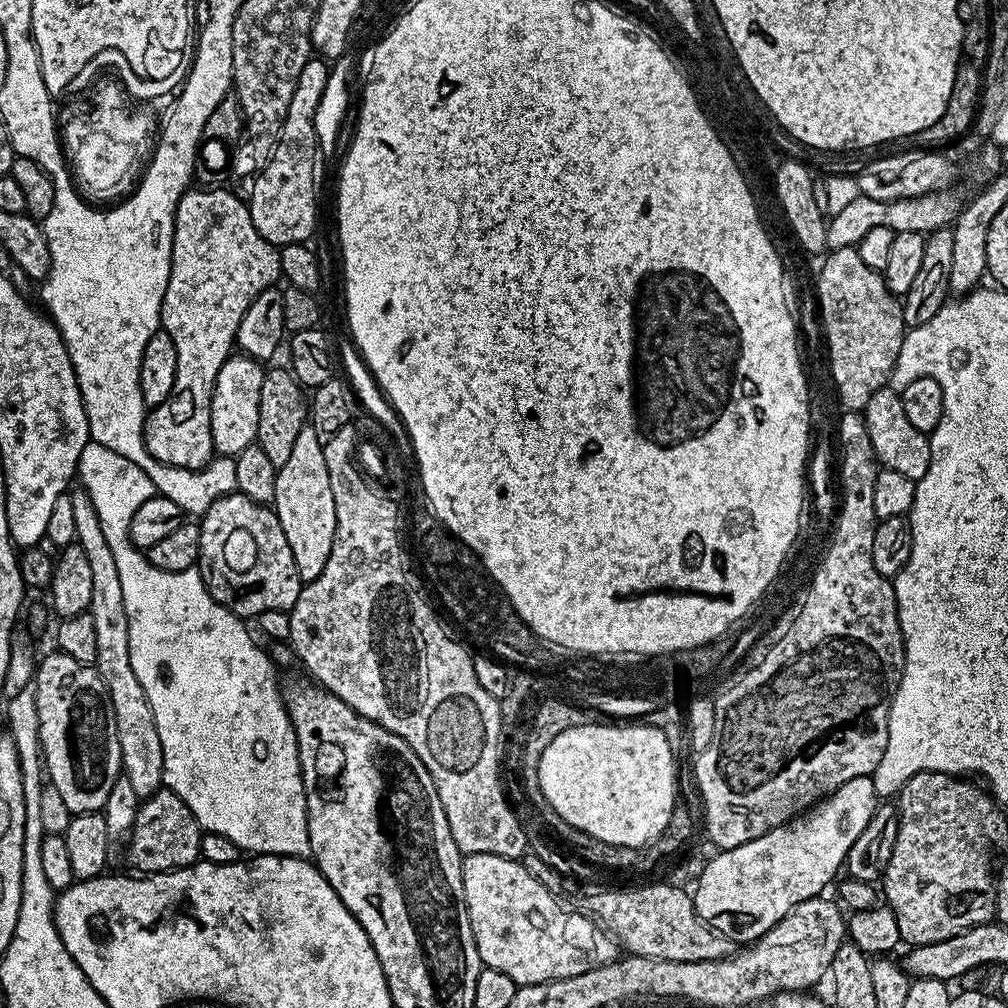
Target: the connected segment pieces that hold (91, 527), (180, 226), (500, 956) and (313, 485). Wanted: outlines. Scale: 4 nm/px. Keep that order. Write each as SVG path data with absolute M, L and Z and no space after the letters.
M83 490L73 491L71 497L74 502L75 543L86 550L86 559L90 561L91 597L87 615L94 618L98 645L98 658L94 667L108 691L108 706L114 710L122 775L130 782L130 786L134 786L134 794L147 798L161 791L164 784L162 738L158 738L158 726L154 722L154 710L150 710L146 690L142 690L142 682L138 682L138 674L134 674L134 666L130 666L130 622L126 618L118 562L114 562L112 544L100 521L101 509L93 504Z
M204 186L201 192L185 191L176 207L176 229L172 239L172 265L166 282L166 294L160 307L162 331L170 334L178 354L178 370L174 374L174 390L144 418L146 450L160 463L175 468L207 469L214 459L210 406L218 370L234 348L236 331L242 314L262 290L273 287L281 279L280 254L277 245L266 242L252 221L251 207L224 186Z
M474 854L465 855L463 862L464 901L483 967L502 970L502 974L514 978L514 982L519 986L570 978L574 974L582 974L586 970L617 959L616 941L583 911L567 912L556 901L559 900L557 893L546 890L546 886L542 886L542 882L538 882L534 874L526 871L520 860L507 860L494 854Z
M311 426L305 427L302 437L302 456L304 452L304 504L275 505L276 517L282 522L286 542L294 554L294 566L298 566L301 581L316 580L326 567L326 558L330 558L330 546L334 546L336 515L334 514L334 494L330 494L330 474L326 470L324 446L314 434Z

